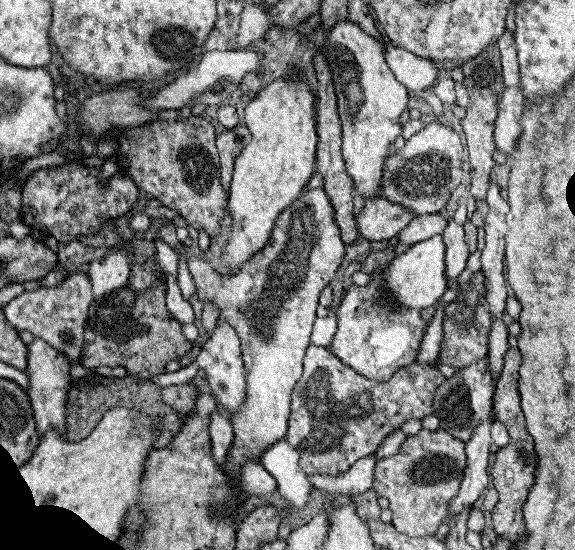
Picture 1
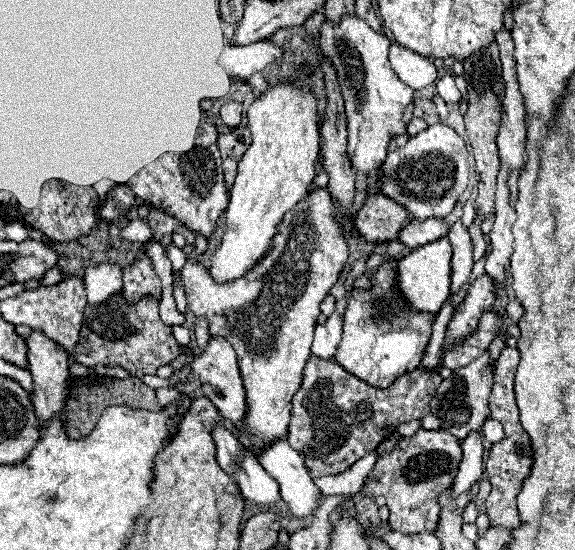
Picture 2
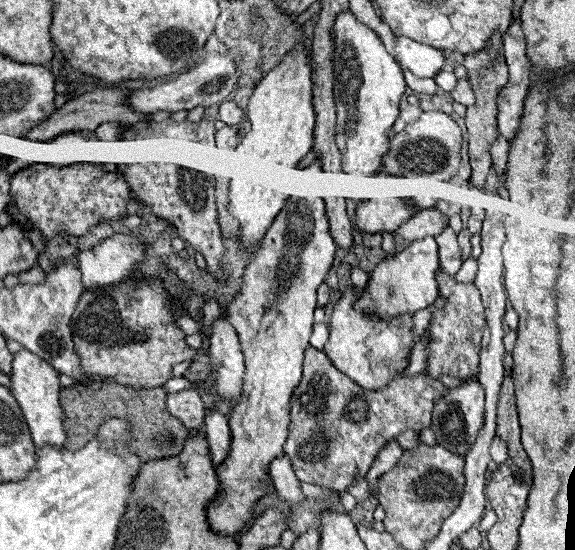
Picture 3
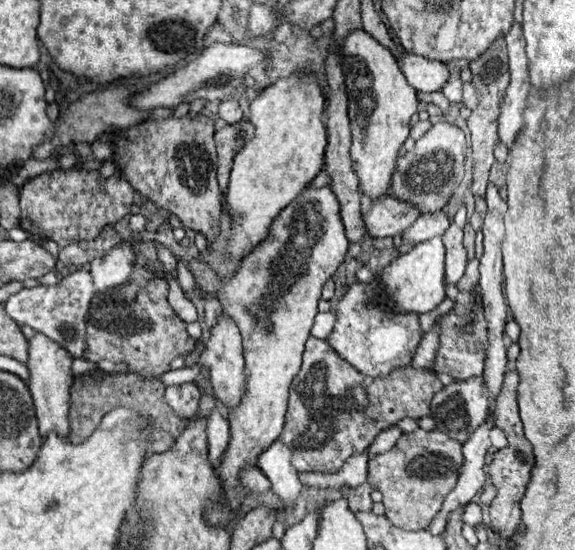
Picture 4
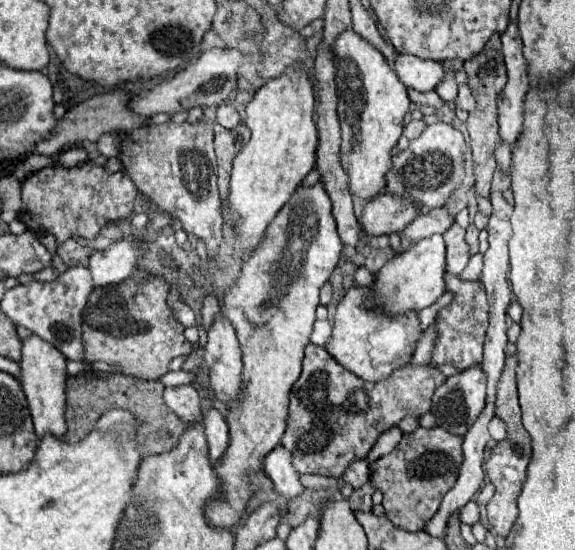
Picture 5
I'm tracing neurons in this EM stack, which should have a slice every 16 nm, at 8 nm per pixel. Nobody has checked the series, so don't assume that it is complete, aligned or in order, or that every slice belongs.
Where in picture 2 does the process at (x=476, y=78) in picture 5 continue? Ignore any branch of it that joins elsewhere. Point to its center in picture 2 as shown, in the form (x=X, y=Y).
(x=483, y=72)

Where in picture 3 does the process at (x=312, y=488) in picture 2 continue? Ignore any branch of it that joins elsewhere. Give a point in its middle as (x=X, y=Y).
(x=288, y=486)

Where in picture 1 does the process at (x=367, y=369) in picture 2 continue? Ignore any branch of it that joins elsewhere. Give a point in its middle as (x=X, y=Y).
(x=376, y=336)

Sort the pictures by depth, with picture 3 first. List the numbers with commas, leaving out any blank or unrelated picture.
3, 5, 4, 1, 2

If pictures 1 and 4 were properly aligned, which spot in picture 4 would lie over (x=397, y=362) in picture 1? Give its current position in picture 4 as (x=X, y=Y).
(x=393, y=362)

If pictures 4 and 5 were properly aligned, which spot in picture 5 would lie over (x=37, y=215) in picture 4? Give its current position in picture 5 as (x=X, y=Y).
(x=38, y=207)

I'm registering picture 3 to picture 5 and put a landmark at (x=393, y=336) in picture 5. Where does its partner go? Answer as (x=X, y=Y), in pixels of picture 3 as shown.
(x=389, y=339)

